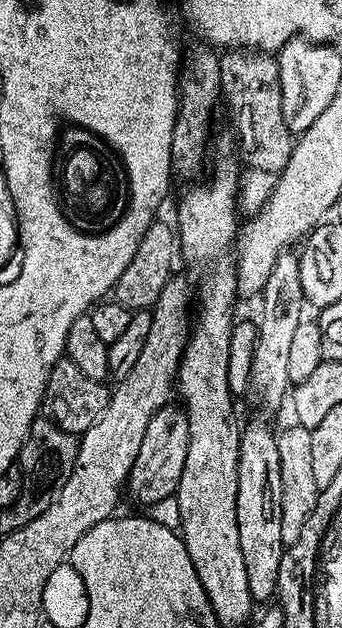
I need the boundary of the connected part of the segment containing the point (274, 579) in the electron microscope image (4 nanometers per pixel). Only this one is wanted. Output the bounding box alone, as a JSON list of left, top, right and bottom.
[236,416,285,601]

